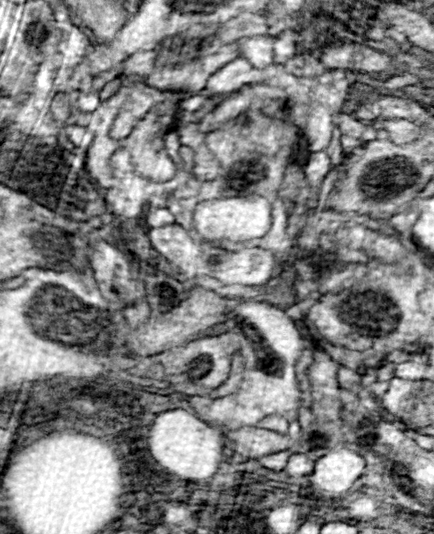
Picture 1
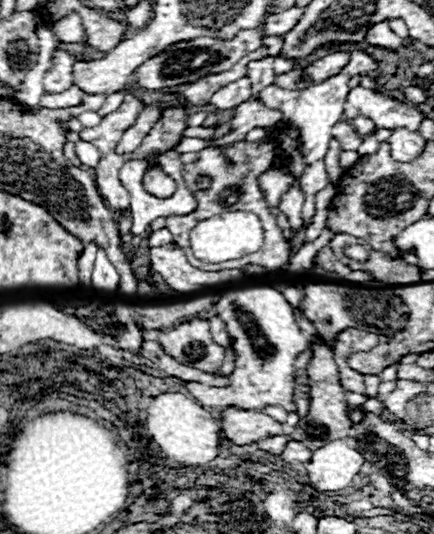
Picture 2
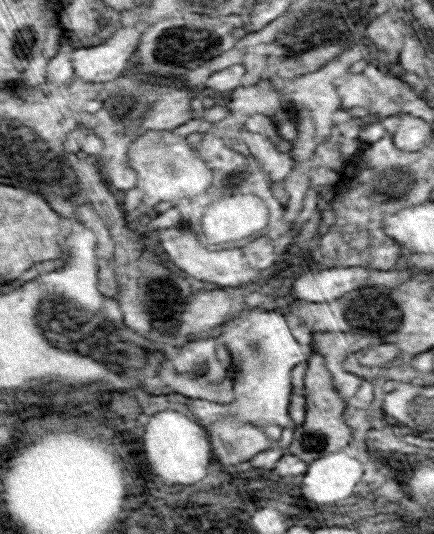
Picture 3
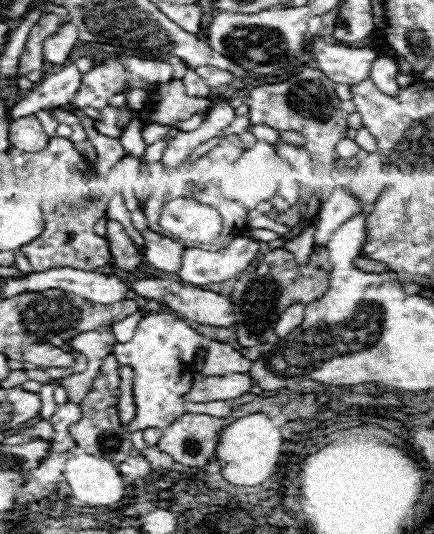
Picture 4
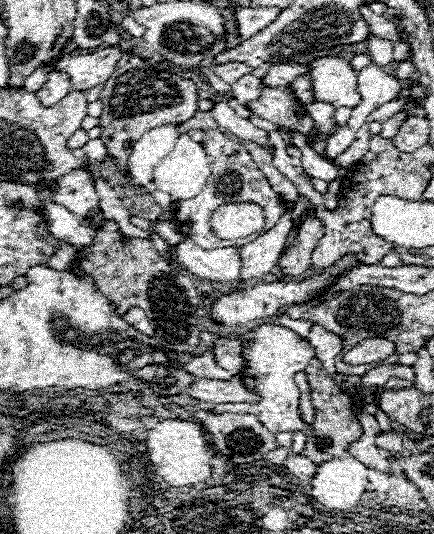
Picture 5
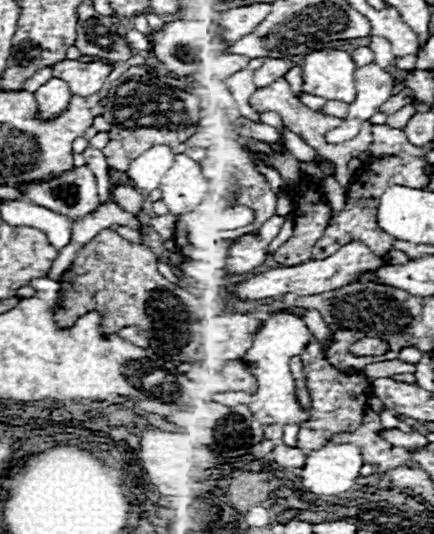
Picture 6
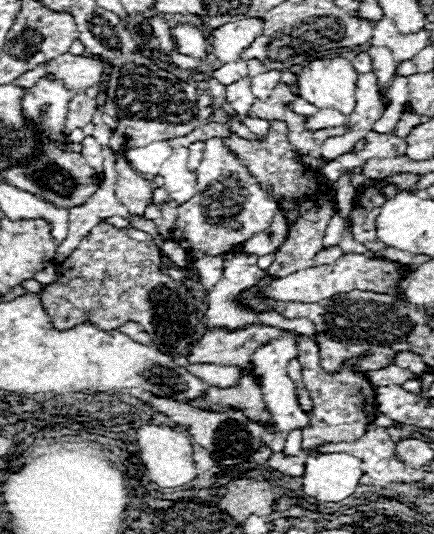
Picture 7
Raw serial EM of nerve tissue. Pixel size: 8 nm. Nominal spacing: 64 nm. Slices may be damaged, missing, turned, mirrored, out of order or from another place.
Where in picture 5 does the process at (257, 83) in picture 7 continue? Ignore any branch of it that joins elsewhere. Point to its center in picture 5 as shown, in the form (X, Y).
(279, 76)

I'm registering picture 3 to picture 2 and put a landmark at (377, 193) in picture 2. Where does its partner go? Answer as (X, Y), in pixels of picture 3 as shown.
(379, 180)

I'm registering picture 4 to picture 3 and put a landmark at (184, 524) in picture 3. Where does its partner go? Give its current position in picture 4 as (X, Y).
(240, 524)

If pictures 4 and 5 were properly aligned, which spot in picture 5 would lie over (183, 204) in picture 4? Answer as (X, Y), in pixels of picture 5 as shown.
(244, 200)

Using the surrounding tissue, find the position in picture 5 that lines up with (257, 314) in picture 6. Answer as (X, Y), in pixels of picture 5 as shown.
(260, 332)

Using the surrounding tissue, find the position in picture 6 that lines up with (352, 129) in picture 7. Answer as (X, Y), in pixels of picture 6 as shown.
(352, 121)

